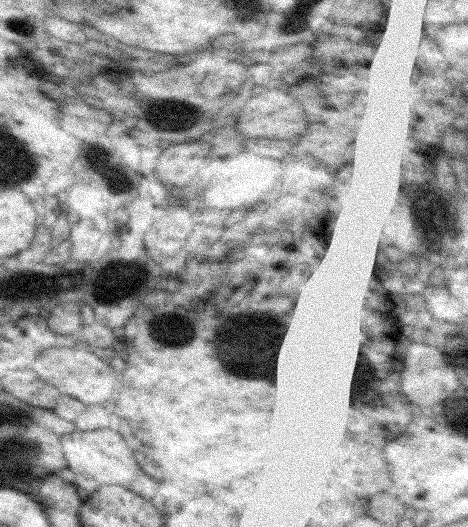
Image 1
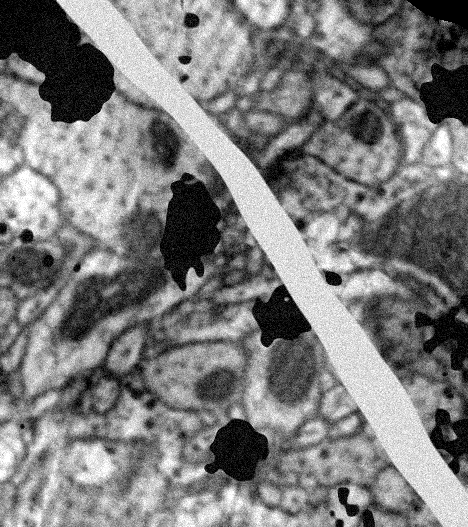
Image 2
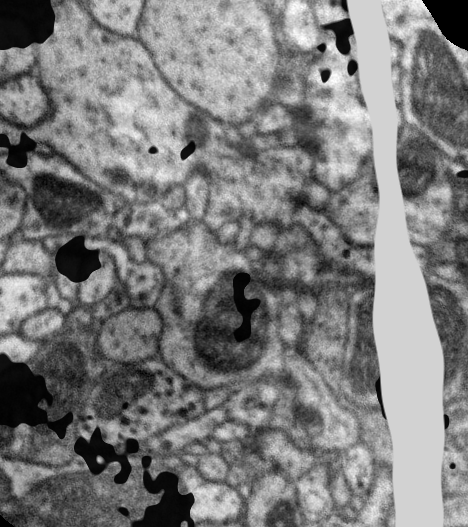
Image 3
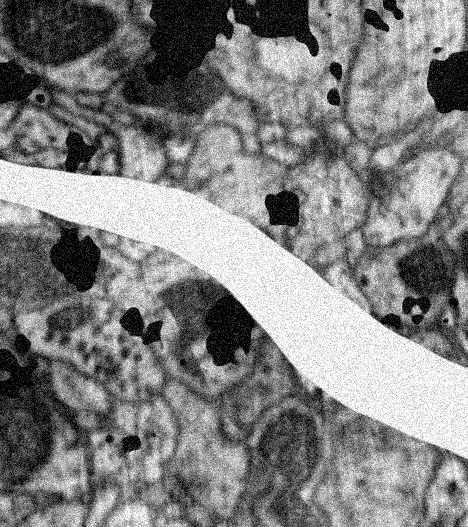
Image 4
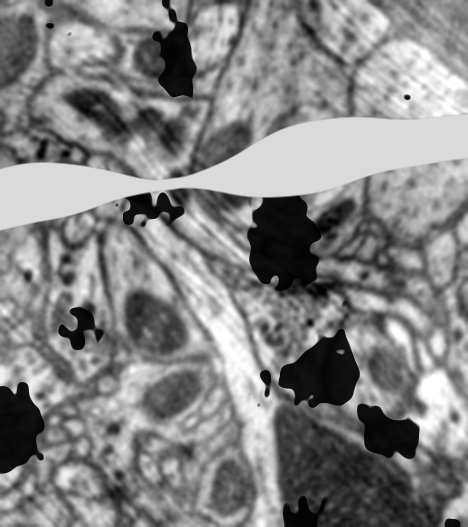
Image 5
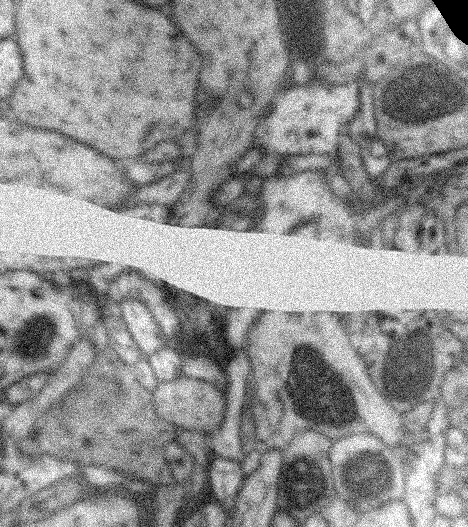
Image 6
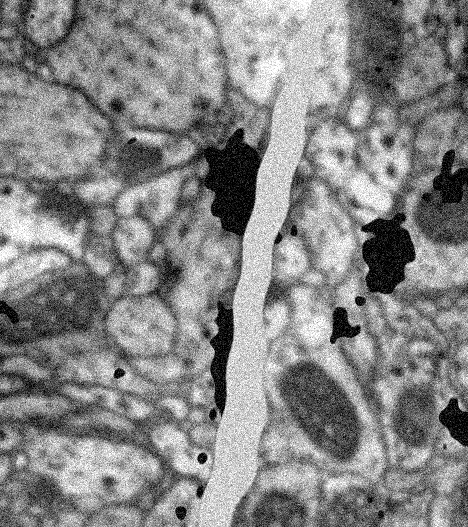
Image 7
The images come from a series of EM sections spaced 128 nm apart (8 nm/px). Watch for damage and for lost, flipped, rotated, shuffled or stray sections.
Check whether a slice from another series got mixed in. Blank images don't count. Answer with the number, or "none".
1

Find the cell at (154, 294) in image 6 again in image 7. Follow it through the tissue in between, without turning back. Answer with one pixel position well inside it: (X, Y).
(159, 199)

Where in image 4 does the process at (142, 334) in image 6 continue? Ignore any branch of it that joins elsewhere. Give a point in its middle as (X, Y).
(144, 162)

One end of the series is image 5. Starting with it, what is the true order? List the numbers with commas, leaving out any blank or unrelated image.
5, 2, 3, 4, 7, 6

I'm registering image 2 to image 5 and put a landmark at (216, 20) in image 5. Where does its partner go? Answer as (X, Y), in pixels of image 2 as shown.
(23, 202)

